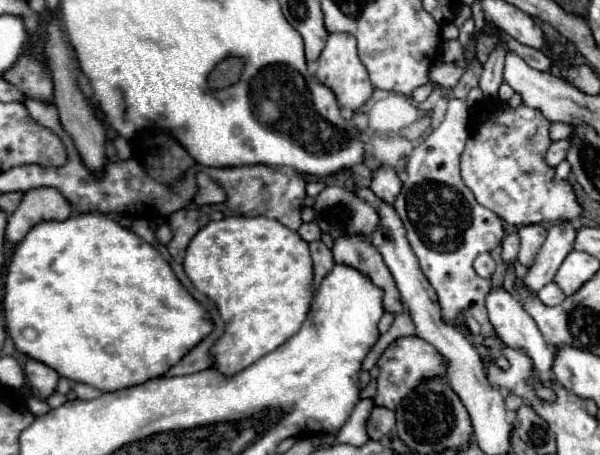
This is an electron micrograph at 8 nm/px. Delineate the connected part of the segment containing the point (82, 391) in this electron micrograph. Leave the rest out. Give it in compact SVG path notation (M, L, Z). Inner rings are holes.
M75 384L73 390L75 390L79 400L91 400L91 398L99 398L99 394L103 394L101 390L97 390L93 386L87 386L87 384Z

